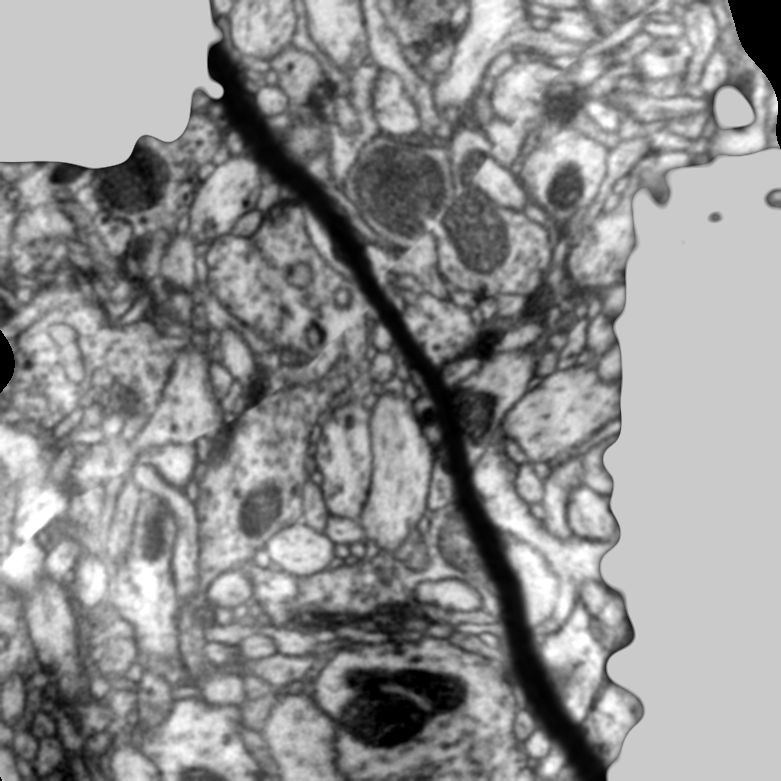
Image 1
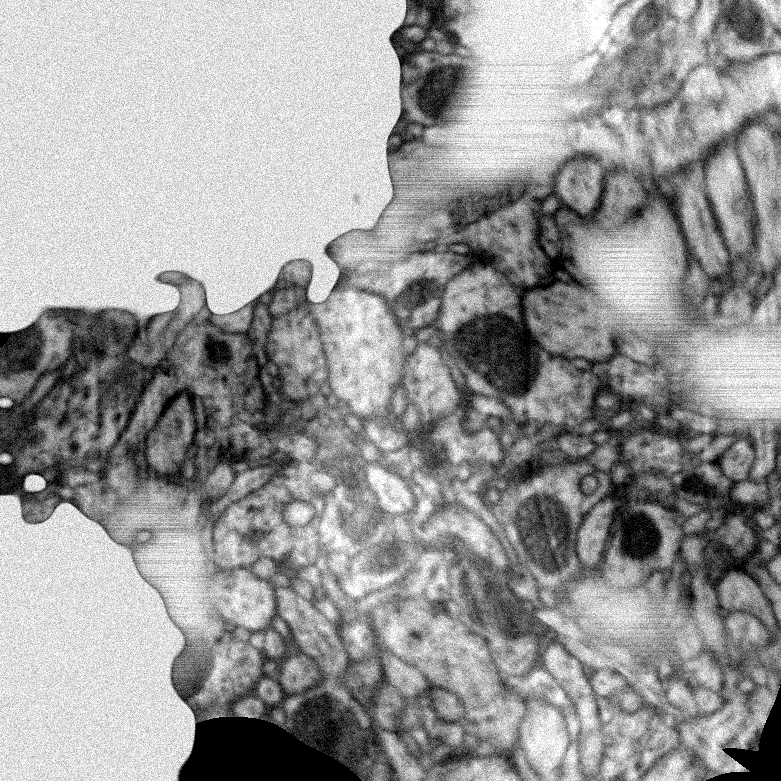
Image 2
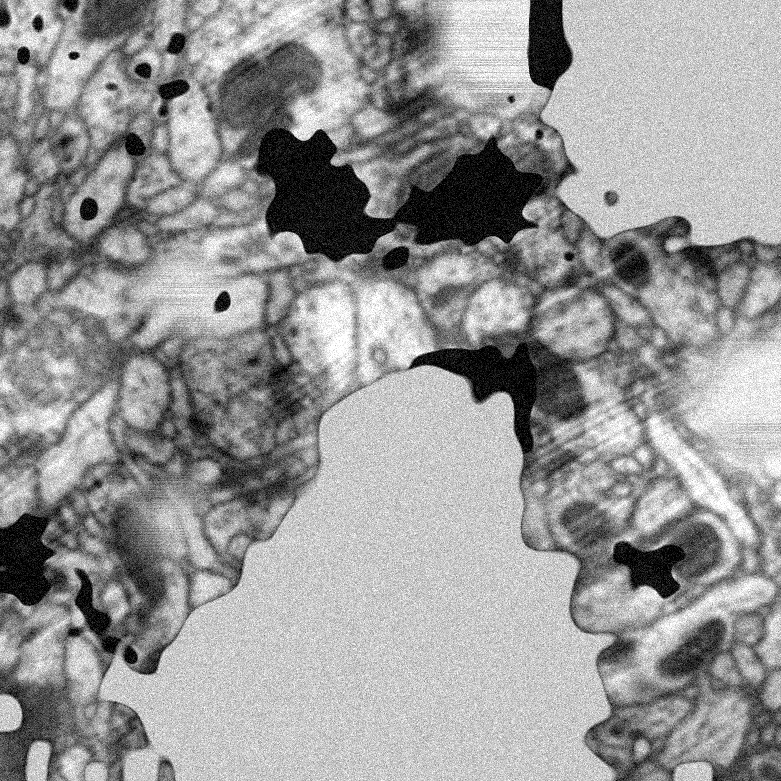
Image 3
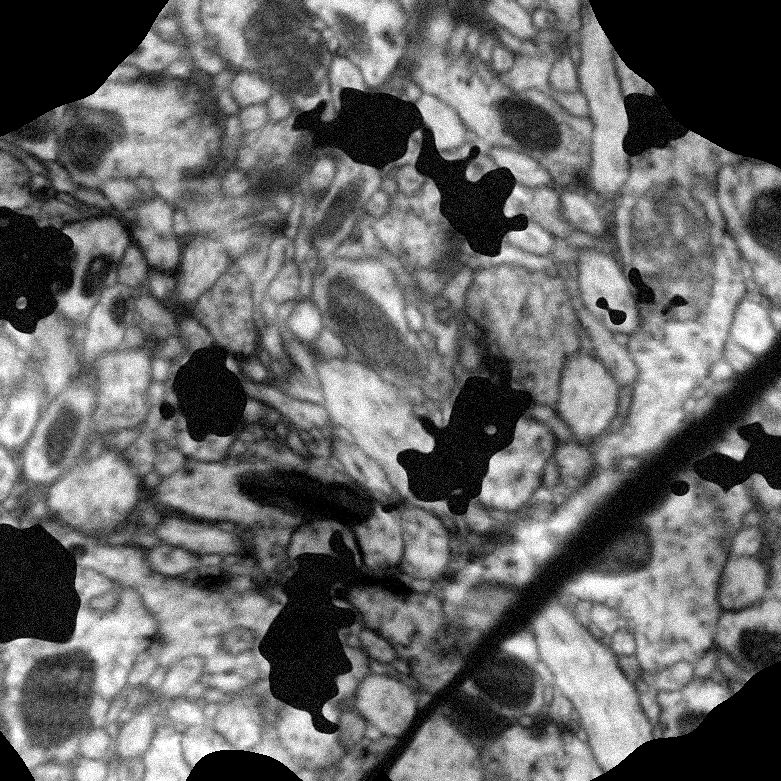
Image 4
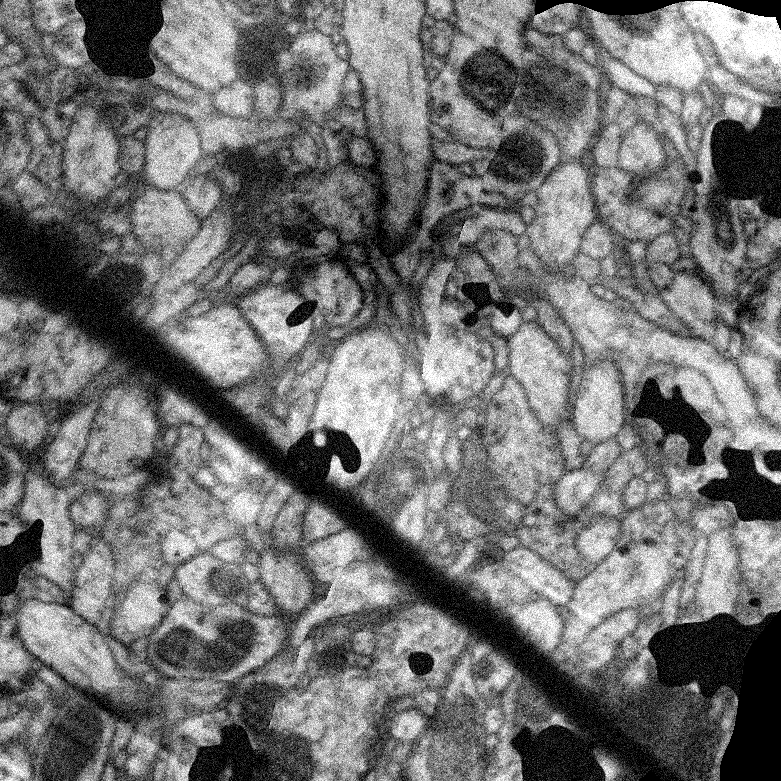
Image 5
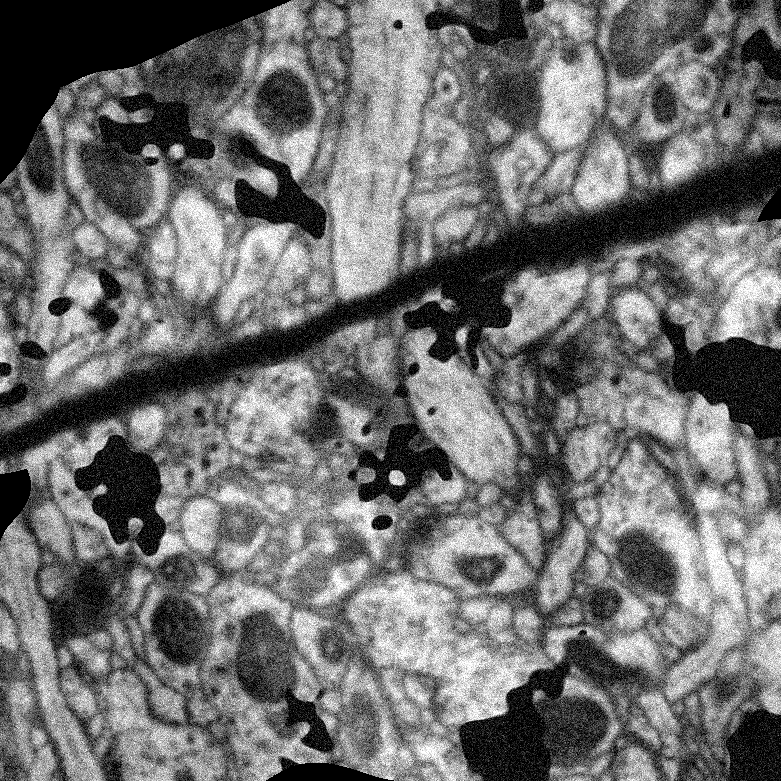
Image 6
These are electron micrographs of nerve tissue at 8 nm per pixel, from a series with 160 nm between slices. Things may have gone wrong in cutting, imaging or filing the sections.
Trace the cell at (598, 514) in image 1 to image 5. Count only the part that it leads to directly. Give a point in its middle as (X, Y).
(173, 148)

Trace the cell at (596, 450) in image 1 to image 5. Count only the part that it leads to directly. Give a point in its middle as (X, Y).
(90, 157)

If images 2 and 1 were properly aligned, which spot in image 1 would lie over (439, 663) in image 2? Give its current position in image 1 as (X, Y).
(294, 144)

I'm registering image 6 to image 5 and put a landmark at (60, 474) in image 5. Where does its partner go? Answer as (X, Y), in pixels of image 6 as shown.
(751, 487)

